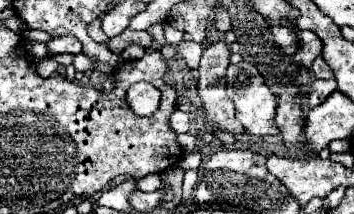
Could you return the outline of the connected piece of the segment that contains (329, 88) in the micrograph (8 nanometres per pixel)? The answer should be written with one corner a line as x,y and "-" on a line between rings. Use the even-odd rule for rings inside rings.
313,80
309,86
309,98
307,98
307,106
315,108
319,104
323,104
327,100
327,96
337,88
337,82
331,80

